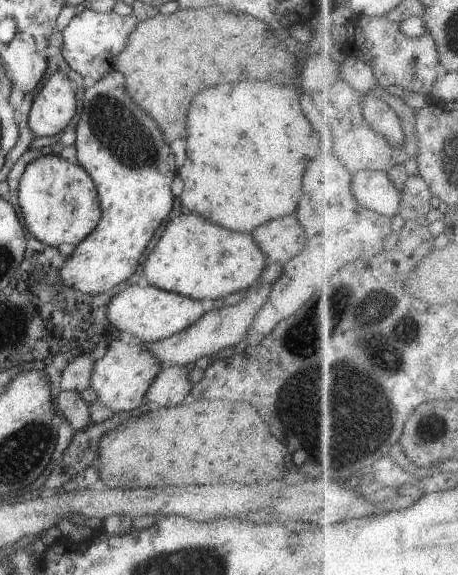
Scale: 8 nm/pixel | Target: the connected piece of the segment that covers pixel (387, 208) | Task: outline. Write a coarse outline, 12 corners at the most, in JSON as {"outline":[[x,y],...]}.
{"outline":[[381,170],[354,174],[354,191],[365,207],[394,216],[402,191]]}

